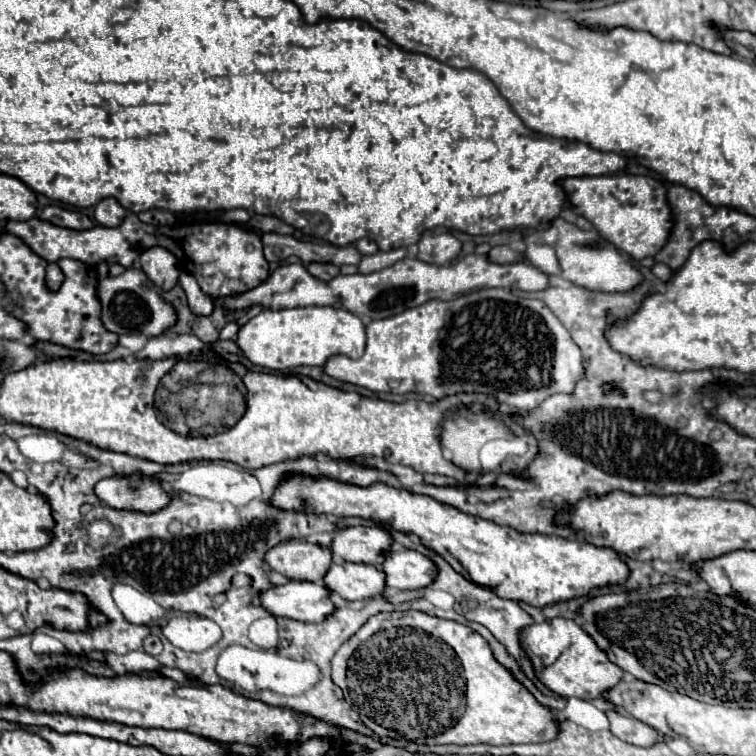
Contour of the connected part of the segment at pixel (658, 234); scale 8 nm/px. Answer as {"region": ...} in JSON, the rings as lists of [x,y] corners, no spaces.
{"region":[[[619,173],[619,175],[601,175],[601,177],[567,177],[567,179],[559,179],[559,185],[567,195],[569,207],[577,215],[589,219],[595,225],[595,229],[623,253],[641,261],[643,257],[653,257],[655,251],[663,247],[663,239],[667,239],[671,231],[671,211],[667,211],[667,189],[661,181],[649,175]]]}

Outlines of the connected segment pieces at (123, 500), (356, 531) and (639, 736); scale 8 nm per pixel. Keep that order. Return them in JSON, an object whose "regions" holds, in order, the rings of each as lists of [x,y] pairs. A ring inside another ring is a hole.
{"regions":[[[[141,473],[129,477],[107,477],[95,485],[95,493],[109,507],[131,507],[133,511],[159,511],[171,497],[161,481],[143,477]]],[[[347,527],[339,529],[331,551],[337,557],[343,557],[351,563],[367,563],[367,565],[381,565],[391,551],[393,537],[389,529],[383,527]]],[[[615,709],[607,711],[605,715],[607,715],[609,723],[611,723],[611,727],[609,727],[611,733],[613,733],[615,737],[619,737],[621,741],[625,741],[625,743],[649,747],[649,745],[653,745],[653,743],[659,741],[659,737],[655,735],[655,731],[653,731],[649,725],[641,723],[639,719],[631,717],[631,715],[619,713],[619,711],[615,711]]]]}

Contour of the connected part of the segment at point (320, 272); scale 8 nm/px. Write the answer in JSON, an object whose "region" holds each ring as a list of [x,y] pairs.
{"region":[[[309,263],[307,265],[307,271],[313,277],[321,279],[321,281],[329,281],[329,279],[333,279],[333,277],[339,275],[339,267],[333,265],[333,263]]]}

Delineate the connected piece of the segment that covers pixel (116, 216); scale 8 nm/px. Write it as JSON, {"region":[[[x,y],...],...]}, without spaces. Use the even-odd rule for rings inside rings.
{"region":[[[101,199],[95,207],[95,219],[103,227],[119,227],[125,219],[125,209],[119,205],[117,199]]]}

